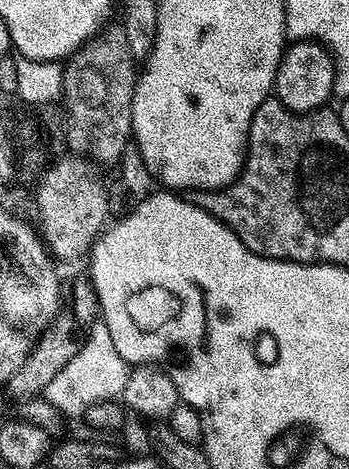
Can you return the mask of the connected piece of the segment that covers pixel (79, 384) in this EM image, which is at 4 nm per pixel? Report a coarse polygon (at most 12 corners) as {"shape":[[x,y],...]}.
{"shape":[[101,321],[43,397],[62,416],[123,394],[131,369]]}

